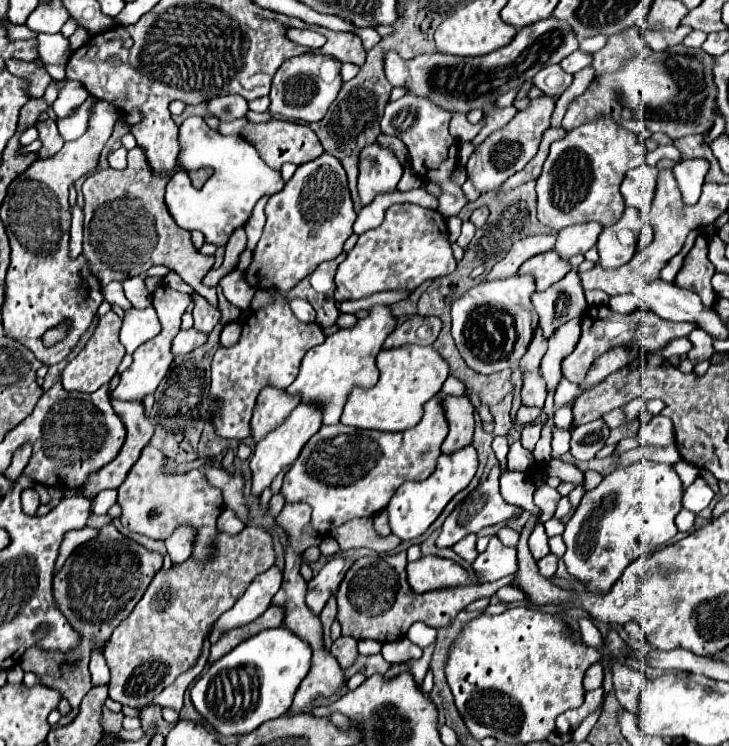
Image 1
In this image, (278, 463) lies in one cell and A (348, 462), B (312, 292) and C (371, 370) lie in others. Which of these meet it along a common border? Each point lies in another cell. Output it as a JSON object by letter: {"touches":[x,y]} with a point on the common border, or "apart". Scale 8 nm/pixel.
{"A":{"touches":[304,445]},"B":"apart","C":{"touches":[315,410]}}

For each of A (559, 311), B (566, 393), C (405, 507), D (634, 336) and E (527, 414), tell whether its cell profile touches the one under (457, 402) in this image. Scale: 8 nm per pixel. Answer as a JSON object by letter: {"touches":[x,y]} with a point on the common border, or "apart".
{"A":"apart","B":"apart","C":{"touches":[457,449]},"D":"apart","E":"apart"}

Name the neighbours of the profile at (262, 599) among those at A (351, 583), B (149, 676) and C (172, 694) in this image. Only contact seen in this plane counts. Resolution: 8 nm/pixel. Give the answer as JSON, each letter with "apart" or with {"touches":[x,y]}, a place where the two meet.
{"A":"apart","B":{"touches":[242,594]},"C":{"touches":[210,635]}}

